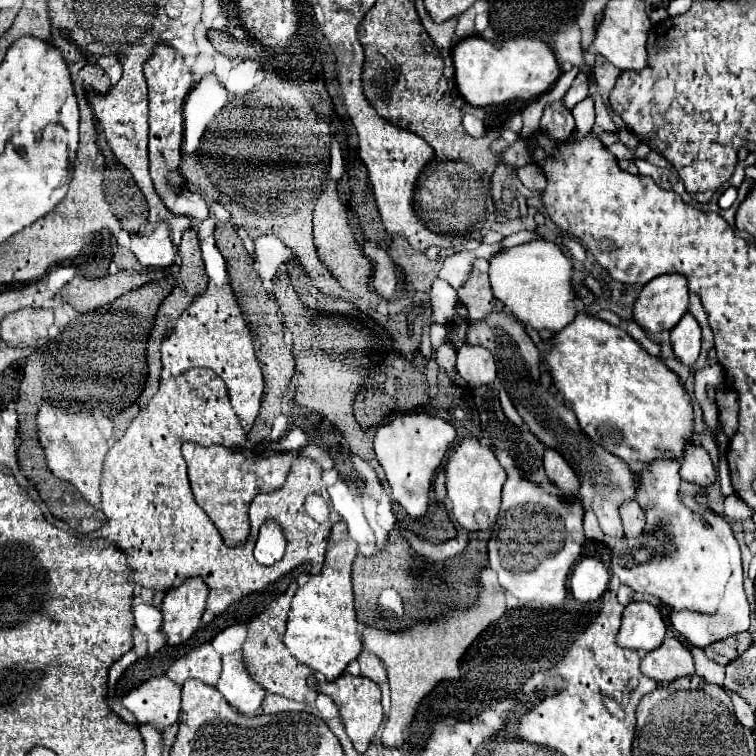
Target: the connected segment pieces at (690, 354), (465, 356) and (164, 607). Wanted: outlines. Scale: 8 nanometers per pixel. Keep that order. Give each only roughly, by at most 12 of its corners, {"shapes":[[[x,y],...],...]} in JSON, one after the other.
{"shapes":[[[689,312],[671,330],[673,354],[687,366],[701,350],[701,326]],[[463,344],[457,372],[469,388],[497,378],[487,348]],[[201,576],[171,588],[161,604],[167,644],[201,624],[207,584]]]}

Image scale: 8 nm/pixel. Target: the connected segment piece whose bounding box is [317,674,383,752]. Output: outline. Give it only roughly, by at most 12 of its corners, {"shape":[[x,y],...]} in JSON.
{"shape":[[363,676],[319,682],[357,752],[383,720],[381,690]]}

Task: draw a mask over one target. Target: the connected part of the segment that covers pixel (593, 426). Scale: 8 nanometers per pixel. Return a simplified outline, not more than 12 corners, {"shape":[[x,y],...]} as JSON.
{"shape":[[583,312],[544,344],[565,404],[625,462],[681,460],[689,392]]}

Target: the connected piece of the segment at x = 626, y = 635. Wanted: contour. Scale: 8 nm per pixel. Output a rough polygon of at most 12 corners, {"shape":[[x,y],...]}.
{"shape":[[649,602],[623,610],[617,644],[651,652],[665,638],[661,612]]}

